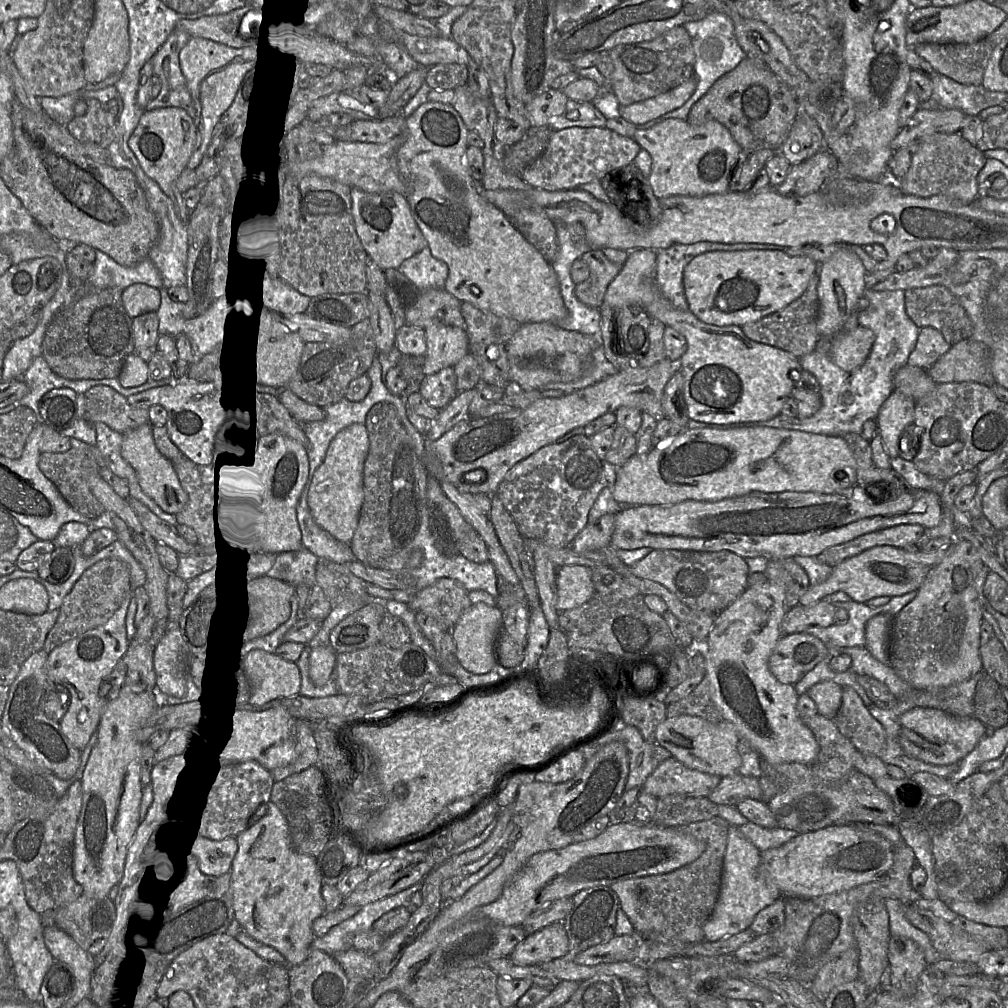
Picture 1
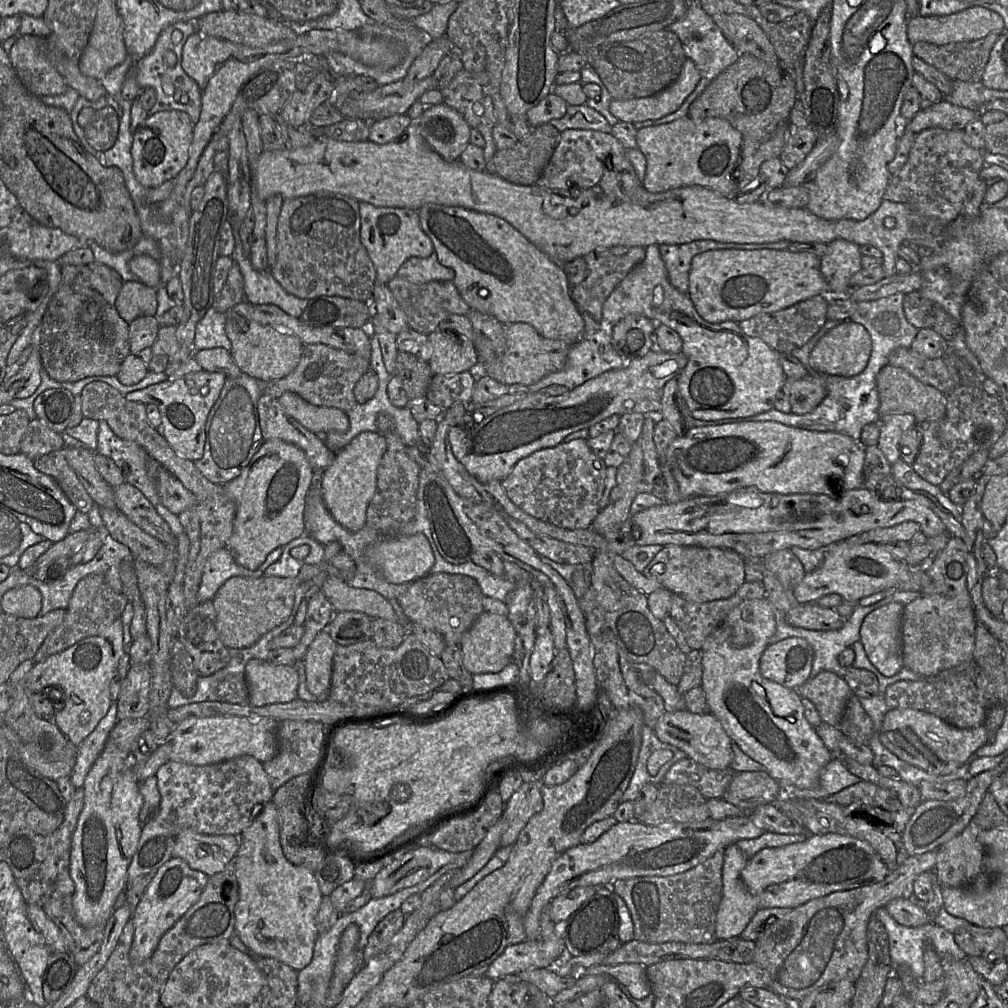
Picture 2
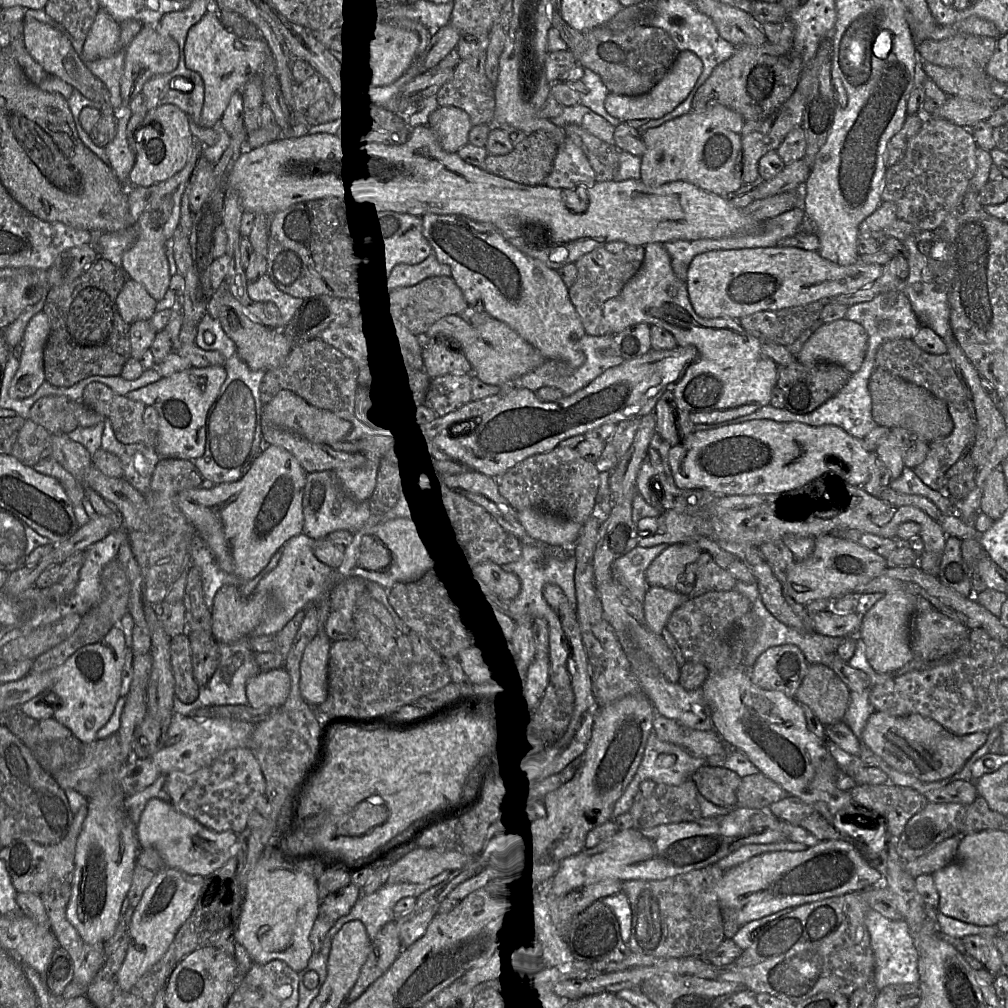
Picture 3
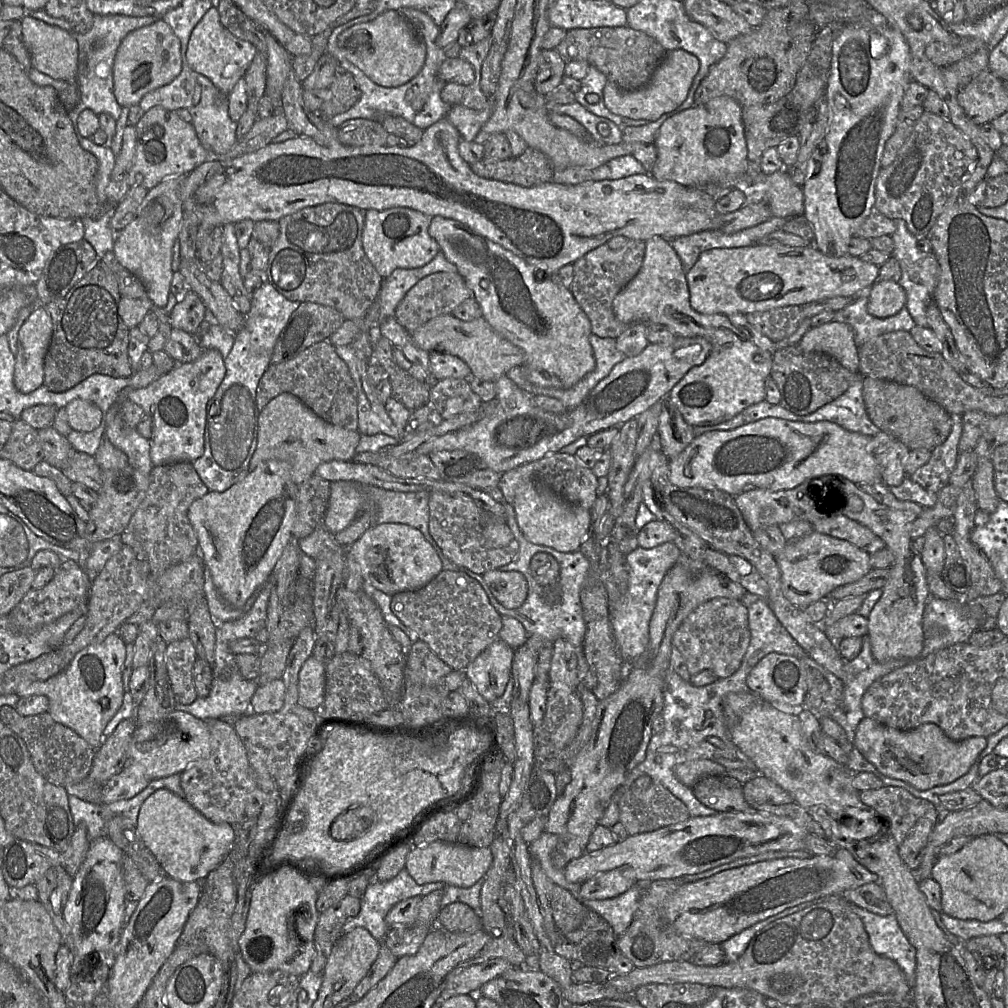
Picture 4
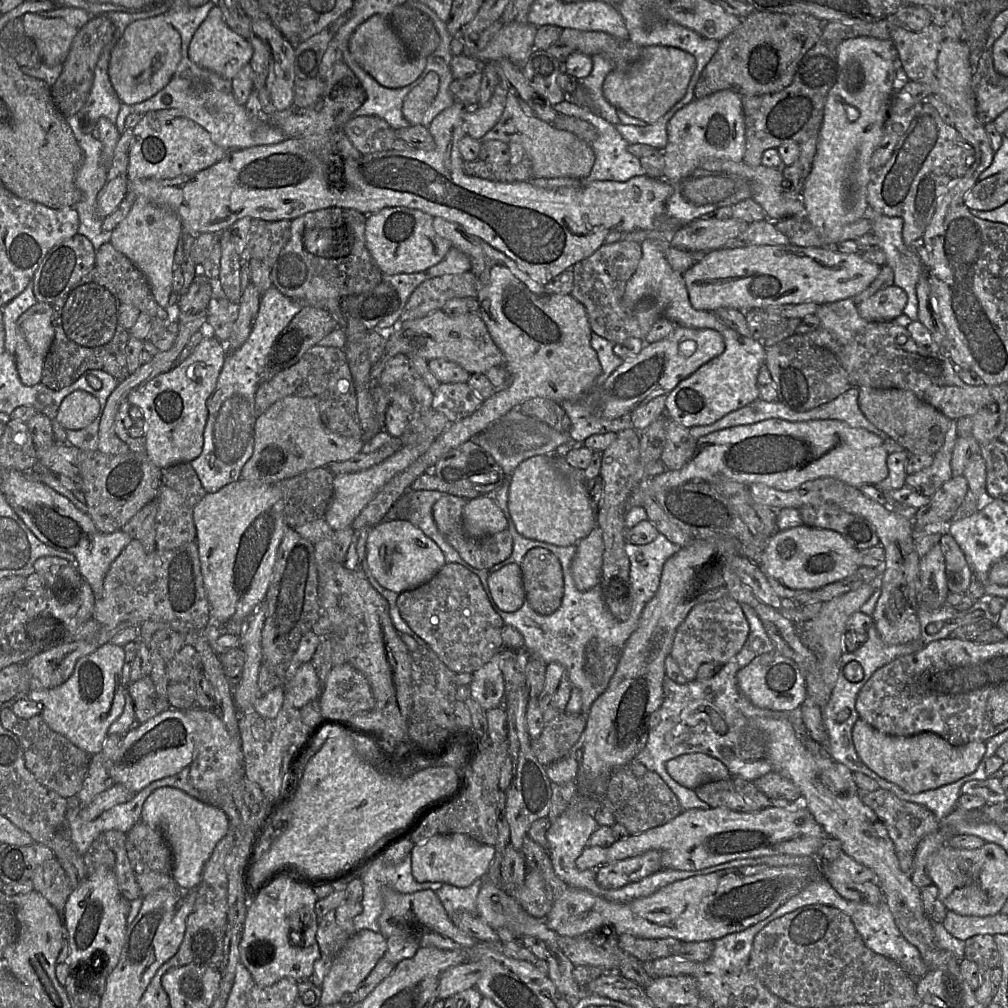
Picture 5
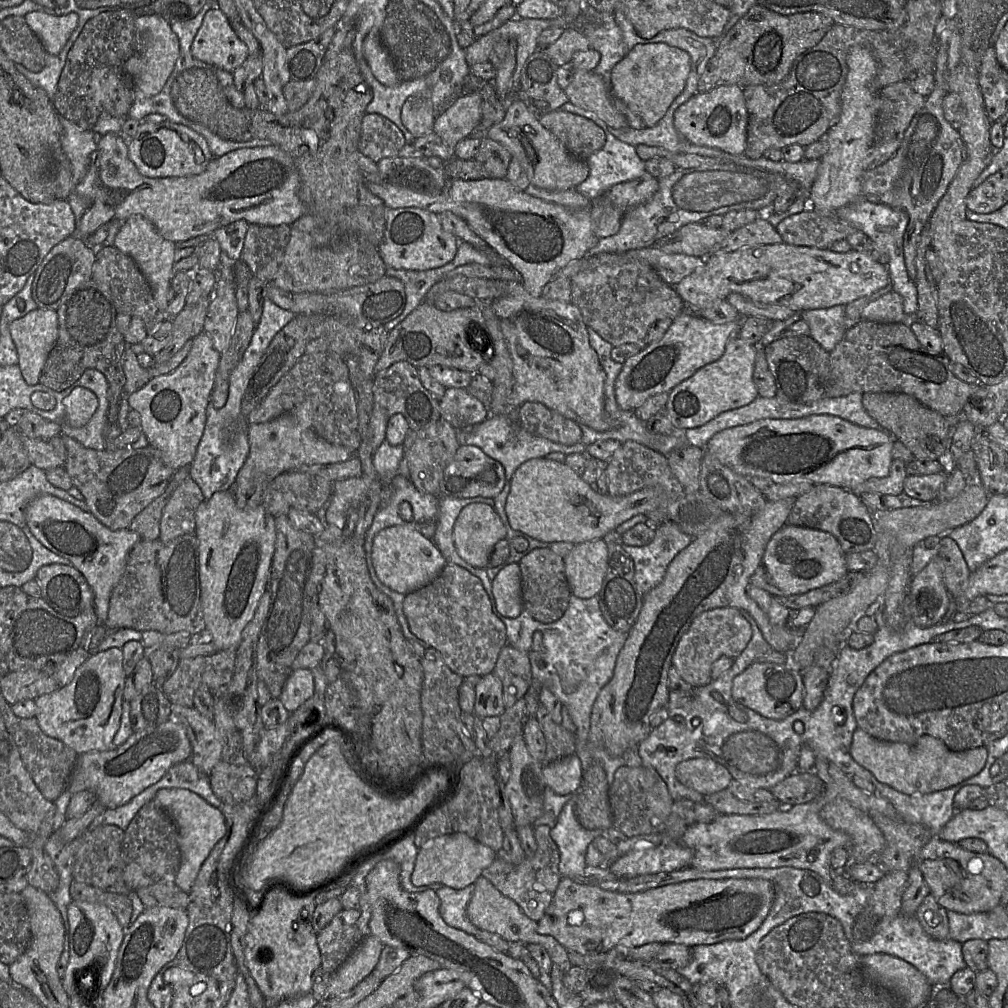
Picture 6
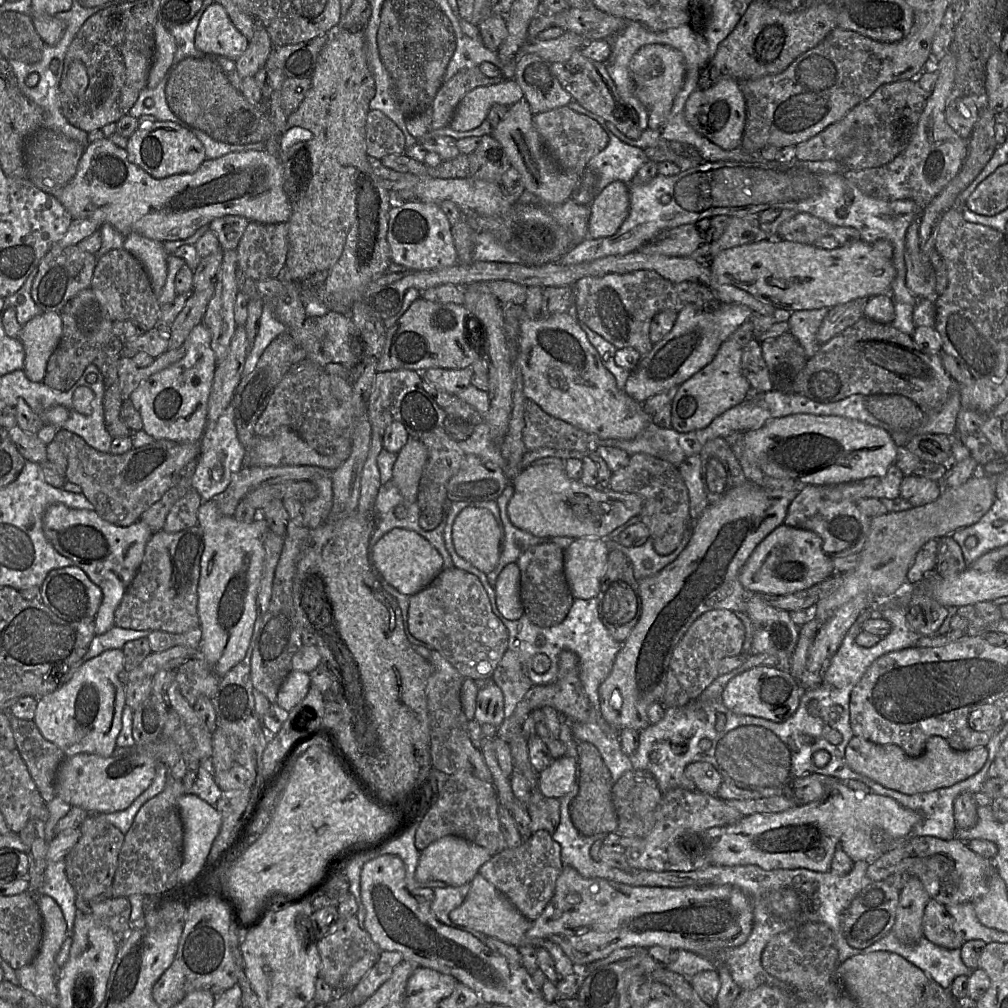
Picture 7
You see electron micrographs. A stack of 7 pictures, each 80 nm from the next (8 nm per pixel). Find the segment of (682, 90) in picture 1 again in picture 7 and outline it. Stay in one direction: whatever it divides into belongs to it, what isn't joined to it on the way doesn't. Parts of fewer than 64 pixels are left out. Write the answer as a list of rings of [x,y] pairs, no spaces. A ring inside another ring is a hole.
[[[646,45],[631,58],[629,72],[634,83],[634,95],[648,112],[647,128],[659,128],[666,120],[672,101],[684,81],[684,60],[677,50],[666,45]]]

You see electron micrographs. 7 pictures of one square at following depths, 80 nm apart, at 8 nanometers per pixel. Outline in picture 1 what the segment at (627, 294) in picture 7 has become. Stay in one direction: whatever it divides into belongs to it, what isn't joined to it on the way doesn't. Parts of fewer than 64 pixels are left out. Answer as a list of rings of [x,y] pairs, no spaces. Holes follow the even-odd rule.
[[[590,249],[580,257],[589,267],[589,277],[576,284],[575,295],[582,303],[598,308],[601,306],[607,287],[621,270],[622,265],[607,259],[602,249]]]

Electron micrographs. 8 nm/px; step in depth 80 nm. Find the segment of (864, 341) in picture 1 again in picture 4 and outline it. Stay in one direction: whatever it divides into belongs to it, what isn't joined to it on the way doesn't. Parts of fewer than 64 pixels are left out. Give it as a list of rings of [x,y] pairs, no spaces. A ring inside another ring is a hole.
[[[831,321],[812,327],[797,345],[804,352],[828,354],[851,372],[859,372],[858,347],[853,329],[846,323]]]

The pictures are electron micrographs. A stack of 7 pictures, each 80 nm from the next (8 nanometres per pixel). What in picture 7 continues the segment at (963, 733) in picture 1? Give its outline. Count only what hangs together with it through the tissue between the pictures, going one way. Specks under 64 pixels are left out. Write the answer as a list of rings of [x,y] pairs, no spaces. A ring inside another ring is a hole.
[[[854,736],[845,750],[847,764],[855,772],[863,774],[886,788],[904,794],[930,792],[949,787],[978,773],[988,759],[986,747],[967,751],[955,751],[940,736],[931,736],[925,745],[923,754],[910,757],[895,744],[876,744],[859,736]]]

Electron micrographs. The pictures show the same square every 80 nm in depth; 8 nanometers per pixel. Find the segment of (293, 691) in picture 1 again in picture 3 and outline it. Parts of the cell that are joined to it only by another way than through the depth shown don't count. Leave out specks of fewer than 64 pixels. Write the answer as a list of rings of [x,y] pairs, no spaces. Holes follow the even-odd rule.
[[[283,668],[260,671],[248,679],[246,695],[248,704],[258,708],[280,708],[290,692],[291,679]]]

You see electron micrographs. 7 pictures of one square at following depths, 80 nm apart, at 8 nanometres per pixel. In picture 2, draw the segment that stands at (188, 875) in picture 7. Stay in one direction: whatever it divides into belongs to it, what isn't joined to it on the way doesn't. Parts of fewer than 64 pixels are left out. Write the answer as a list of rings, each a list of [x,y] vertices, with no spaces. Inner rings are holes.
[[[185,829],[175,840],[172,856],[183,859],[193,870],[211,877],[234,861],[239,846],[237,835],[206,835]]]

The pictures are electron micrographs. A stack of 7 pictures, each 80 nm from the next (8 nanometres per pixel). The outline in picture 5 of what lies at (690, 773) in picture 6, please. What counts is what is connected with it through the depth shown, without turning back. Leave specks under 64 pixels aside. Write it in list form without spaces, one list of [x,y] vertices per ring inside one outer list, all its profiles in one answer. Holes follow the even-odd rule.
[[[702,753],[686,754],[671,759],[666,768],[676,782],[692,790],[707,782],[733,777],[721,761]]]

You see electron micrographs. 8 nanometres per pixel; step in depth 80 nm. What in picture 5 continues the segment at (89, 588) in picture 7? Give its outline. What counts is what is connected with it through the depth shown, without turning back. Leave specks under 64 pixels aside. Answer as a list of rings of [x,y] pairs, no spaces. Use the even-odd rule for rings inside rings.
[[[44,556],[34,562],[34,572],[38,573],[44,583],[43,587],[50,589],[59,601],[70,603],[77,596],[84,581],[76,568],[76,562],[65,559]]]

